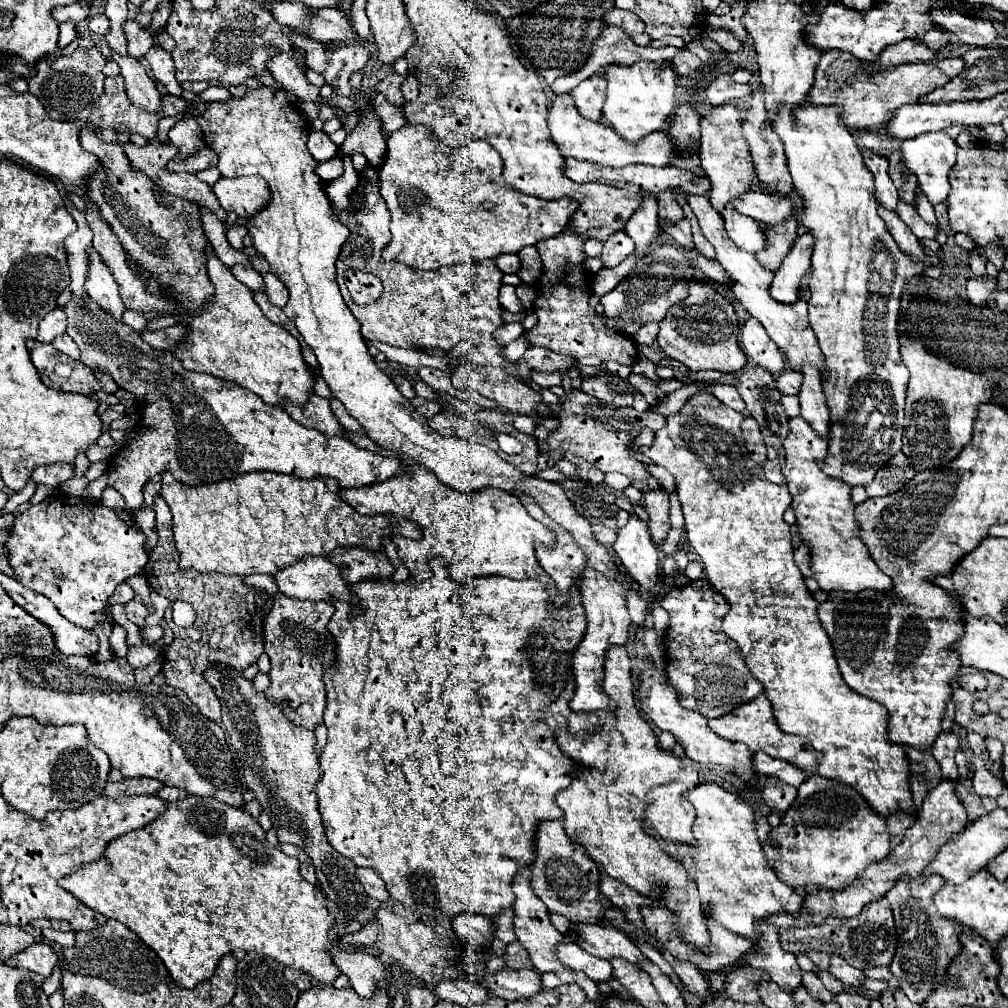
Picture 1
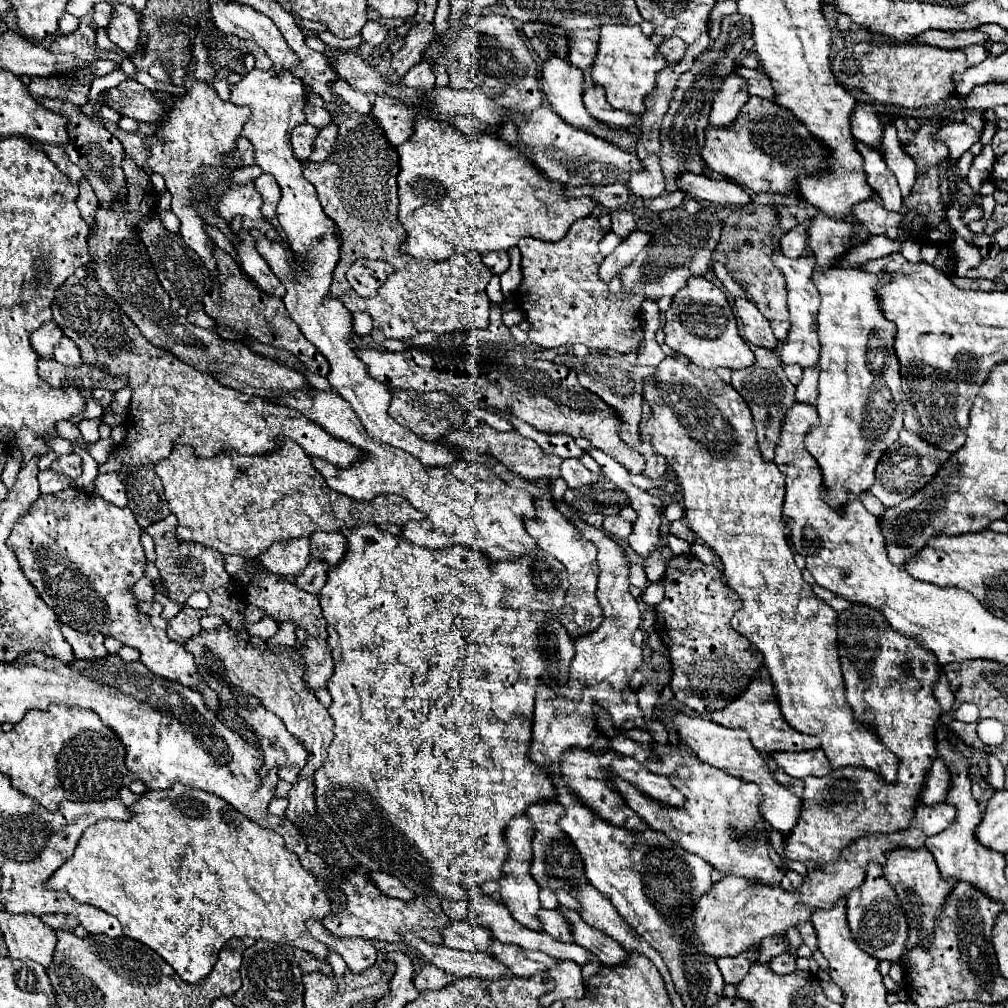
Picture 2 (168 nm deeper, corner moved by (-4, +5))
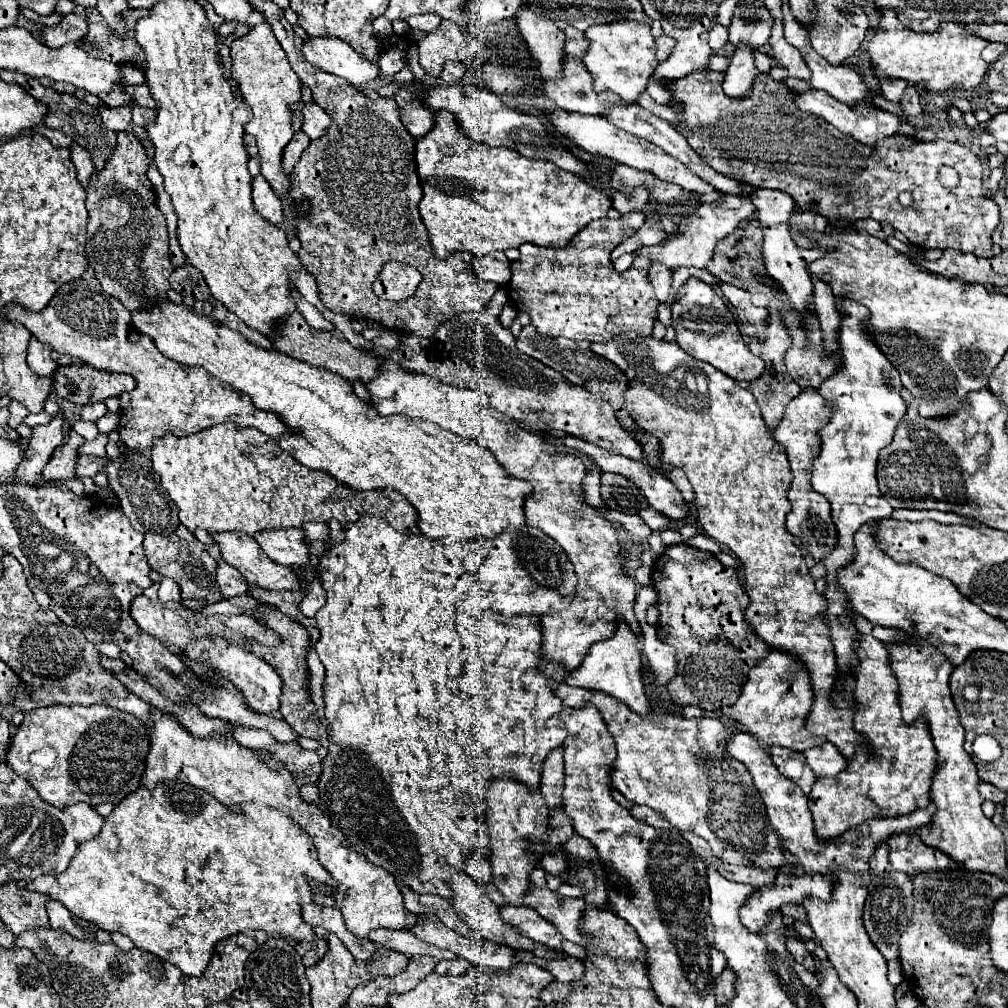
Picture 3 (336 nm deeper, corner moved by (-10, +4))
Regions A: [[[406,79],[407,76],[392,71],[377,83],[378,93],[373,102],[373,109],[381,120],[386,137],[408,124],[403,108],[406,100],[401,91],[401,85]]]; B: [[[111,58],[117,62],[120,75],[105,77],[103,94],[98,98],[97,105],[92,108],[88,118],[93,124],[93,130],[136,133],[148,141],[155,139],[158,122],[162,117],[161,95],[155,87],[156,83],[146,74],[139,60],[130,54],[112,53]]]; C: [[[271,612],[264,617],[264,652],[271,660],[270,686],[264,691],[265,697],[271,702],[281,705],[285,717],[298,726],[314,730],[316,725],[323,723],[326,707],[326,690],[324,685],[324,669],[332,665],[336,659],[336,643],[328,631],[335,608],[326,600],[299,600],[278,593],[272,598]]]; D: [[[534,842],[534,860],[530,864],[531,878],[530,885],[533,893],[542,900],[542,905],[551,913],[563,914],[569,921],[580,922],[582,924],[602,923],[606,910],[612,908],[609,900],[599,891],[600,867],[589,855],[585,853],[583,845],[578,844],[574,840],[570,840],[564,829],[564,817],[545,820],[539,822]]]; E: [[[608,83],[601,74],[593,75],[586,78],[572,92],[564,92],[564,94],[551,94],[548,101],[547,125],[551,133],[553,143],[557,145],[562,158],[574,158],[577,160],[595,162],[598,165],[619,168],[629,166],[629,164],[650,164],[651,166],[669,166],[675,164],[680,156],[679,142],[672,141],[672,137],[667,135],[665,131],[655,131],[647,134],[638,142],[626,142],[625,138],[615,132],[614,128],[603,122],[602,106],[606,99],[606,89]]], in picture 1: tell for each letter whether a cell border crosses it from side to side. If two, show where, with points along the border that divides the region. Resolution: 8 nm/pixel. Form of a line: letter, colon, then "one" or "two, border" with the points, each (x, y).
A: two, border (378, 93), (382, 93), (394, 105), (402, 105)
B: two, border (121, 75), (125, 93), (129, 100), (134, 105), (138, 105), (150, 112), (159, 113)
C: one
D: one
E: two, border (570, 93), (573, 105), (585, 118), (602, 121)

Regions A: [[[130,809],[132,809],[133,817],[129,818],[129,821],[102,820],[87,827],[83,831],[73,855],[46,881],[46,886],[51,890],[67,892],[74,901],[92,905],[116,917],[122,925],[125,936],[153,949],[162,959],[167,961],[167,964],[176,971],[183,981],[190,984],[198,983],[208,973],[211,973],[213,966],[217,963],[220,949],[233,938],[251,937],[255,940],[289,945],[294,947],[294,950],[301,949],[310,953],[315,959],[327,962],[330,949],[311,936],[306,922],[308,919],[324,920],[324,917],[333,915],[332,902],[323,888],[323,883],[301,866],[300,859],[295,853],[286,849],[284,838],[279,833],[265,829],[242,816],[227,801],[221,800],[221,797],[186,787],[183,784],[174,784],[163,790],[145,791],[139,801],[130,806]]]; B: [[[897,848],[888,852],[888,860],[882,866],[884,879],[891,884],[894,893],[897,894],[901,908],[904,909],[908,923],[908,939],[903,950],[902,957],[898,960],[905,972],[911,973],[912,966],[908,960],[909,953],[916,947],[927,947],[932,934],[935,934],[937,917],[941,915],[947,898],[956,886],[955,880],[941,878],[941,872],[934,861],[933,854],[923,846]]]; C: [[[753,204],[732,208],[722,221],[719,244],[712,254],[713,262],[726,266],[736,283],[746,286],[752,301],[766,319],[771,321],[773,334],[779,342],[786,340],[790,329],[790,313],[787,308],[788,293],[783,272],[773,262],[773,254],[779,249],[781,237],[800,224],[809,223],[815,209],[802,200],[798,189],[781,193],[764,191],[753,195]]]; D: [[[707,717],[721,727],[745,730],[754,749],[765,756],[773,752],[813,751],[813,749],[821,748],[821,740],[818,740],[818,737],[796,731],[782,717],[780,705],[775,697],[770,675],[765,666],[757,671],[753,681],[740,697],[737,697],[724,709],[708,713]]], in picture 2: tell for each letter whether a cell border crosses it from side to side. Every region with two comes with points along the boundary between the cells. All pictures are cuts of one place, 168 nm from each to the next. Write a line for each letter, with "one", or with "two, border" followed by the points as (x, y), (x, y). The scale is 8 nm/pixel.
A: one
B: one
C: one
D: one

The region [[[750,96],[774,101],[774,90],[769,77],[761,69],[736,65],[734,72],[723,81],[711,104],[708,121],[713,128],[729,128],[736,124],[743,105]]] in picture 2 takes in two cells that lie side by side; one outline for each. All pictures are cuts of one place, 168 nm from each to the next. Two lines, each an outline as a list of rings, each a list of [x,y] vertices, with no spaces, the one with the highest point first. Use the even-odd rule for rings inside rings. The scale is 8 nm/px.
[[[736,65],[734,73],[745,80],[749,96],[761,97],[774,101],[774,90],[769,77],[761,69],[748,69],[743,65]]]
[[[731,72],[713,99],[708,117],[709,126],[729,128],[730,125],[736,124],[743,105],[749,99],[745,80]]]

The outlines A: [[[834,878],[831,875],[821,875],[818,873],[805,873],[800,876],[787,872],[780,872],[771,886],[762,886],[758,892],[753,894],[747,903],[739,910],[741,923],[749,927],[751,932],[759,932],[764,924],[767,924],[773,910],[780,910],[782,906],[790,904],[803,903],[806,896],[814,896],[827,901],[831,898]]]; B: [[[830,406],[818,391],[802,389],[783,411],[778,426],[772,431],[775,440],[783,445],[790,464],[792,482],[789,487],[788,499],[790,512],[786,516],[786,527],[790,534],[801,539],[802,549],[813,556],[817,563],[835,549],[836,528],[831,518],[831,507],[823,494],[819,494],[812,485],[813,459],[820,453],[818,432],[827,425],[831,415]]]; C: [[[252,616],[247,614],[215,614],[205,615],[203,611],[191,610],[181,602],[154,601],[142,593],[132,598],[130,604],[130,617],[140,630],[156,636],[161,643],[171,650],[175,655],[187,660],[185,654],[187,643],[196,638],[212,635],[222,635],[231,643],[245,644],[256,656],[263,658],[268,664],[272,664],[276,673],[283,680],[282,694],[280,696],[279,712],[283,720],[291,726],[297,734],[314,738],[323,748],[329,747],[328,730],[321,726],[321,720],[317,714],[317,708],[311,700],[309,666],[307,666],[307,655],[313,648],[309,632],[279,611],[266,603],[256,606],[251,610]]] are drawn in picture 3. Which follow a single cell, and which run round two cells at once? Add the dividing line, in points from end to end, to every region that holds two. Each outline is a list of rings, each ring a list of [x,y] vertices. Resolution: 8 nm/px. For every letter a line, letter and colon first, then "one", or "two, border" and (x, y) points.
A: one
B: one
C: two, border (252, 616), (271, 629), (279, 641), (273, 645), (265, 645), (258, 640), (245, 643)

